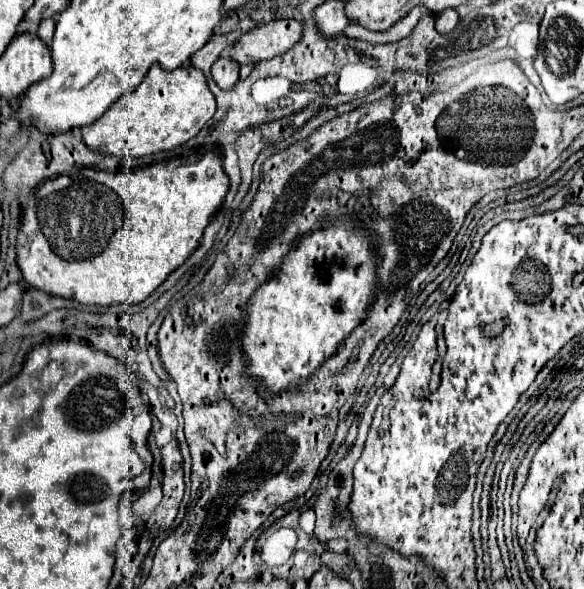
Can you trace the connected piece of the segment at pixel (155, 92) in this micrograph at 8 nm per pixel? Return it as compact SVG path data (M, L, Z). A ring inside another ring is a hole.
M154 64L140 86L126 92L104 116L82 128L82 140L90 150L110 156L150 156L186 144L214 112L216 100L200 70L180 66L168 72L160 64Z

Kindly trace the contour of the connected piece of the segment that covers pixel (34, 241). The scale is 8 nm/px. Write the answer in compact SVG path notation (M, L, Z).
M204 154L204 156L188 156L188 158L176 158L168 160L164 164L152 164L148 168L136 170L136 172L118 172L118 174L108 174L108 172L96 172L90 168L80 170L78 174L64 174L54 180L48 180L42 184L42 188L36 194L36 202L24 204L22 208L22 228L18 234L18 266L24 274L24 280L52 296L62 296L68 300L76 300L80 304L96 304L96 306L114 306L114 304L140 304L144 302L178 266L184 264L184 260L200 246L202 232L210 224L212 216L218 212L222 206L224 198L228 194L228 174L224 172L220 158L216 154Z

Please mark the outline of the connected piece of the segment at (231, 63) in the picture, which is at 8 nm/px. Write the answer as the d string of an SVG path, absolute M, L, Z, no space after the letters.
M222 56L212 64L212 78L222 90L228 90L238 82L238 68L236 60Z

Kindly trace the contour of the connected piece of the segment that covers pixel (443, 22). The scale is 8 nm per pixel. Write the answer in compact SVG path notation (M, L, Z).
M444 10L436 16L436 30L440 34L450 34L458 24L458 14L454 10Z

